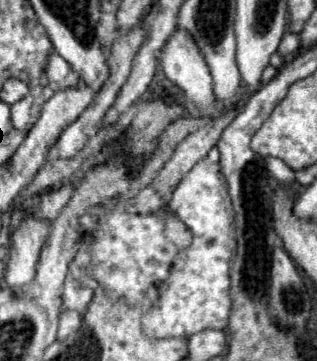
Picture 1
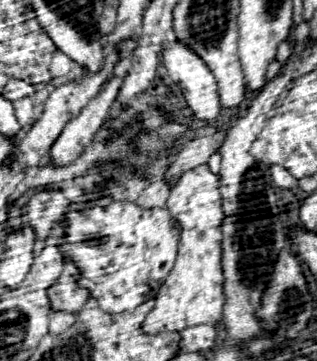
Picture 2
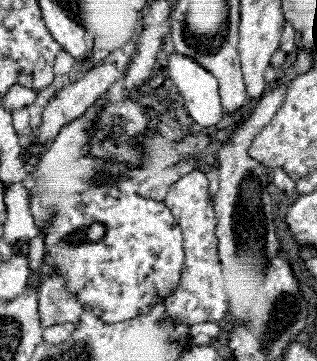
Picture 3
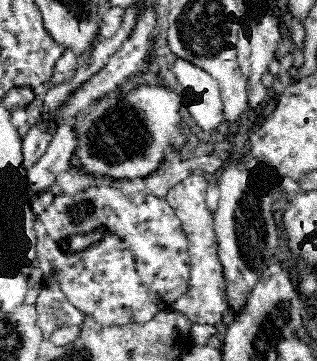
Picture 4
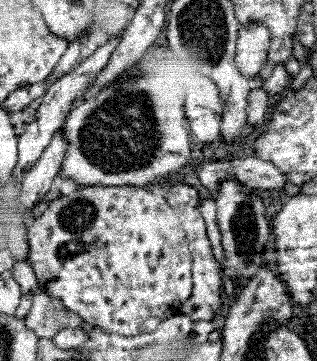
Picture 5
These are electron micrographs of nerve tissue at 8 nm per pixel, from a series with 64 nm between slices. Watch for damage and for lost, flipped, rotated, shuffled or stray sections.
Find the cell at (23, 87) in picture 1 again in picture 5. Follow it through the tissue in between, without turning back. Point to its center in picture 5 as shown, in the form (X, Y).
(17, 101)

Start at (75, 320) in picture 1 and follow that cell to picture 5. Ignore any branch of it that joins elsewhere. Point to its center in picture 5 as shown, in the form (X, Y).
(69, 339)

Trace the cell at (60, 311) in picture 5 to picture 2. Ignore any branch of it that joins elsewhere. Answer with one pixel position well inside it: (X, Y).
(67, 296)

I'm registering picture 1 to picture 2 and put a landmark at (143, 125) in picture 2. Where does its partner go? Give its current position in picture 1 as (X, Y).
(138, 130)

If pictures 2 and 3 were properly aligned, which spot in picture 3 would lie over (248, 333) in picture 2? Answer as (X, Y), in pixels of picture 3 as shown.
(251, 331)

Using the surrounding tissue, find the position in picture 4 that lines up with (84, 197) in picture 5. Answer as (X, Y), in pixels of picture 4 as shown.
(86, 194)

